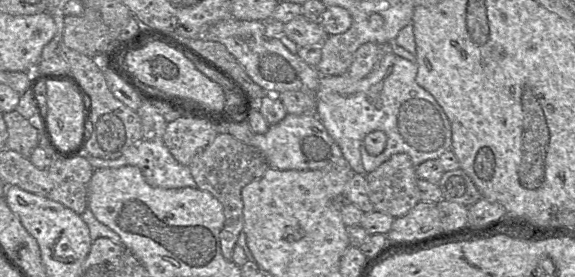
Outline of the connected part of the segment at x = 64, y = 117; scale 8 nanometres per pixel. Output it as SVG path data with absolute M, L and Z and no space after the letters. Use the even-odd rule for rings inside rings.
M66 81L46 83L47 123L54 143L64 152L78 145L84 122L84 106L79 92Z

